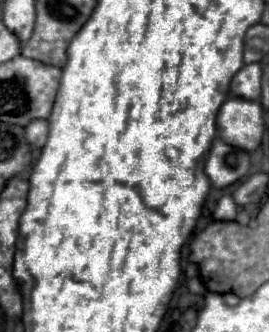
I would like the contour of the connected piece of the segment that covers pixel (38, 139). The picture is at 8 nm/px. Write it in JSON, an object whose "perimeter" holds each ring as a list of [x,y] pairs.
{"perimeter":[[[30,121],[30,125],[26,127],[26,139],[30,141],[30,145],[34,147],[42,147],[48,139],[48,121]]]}

